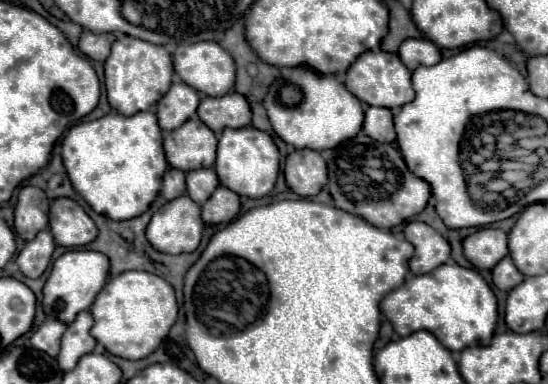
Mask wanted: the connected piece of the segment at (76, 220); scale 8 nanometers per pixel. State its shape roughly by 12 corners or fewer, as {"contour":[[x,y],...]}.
{"contour":[[71,198],[51,202],[49,230],[59,246],[85,246],[97,226]]}

